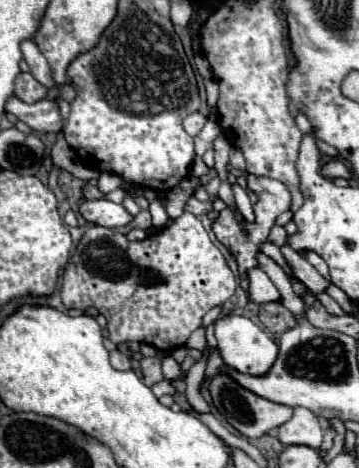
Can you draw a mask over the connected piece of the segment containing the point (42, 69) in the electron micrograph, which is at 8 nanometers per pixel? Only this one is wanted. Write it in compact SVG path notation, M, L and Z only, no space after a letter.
M23 40L21 42L21 52L23 52L23 58L25 62L29 64L31 68L31 74L37 82L41 82L43 86L47 88L53 88L53 78L51 78L51 70L49 70L49 64L47 64L47 58L39 52L37 44L33 40Z

